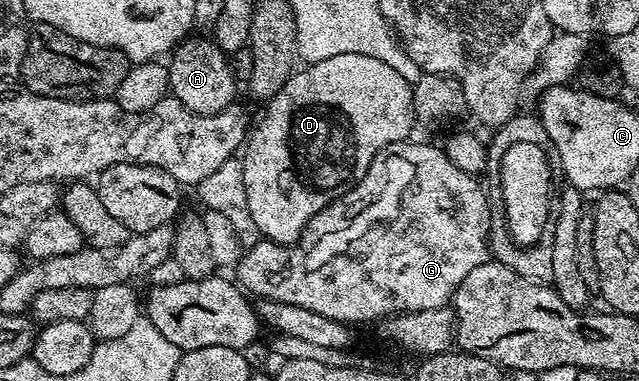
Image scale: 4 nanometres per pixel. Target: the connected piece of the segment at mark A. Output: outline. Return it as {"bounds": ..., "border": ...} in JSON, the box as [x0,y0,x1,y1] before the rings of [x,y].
{"bounds":[168,38,238,115],"border":[[[187,38],[176,46],[171,57],[168,61],[169,90],[191,113],[216,115],[233,106],[238,82],[227,54],[221,52],[213,40]]]}

